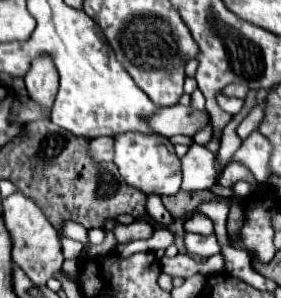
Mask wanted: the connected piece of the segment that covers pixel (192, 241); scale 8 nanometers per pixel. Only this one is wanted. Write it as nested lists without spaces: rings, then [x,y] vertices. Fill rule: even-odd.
[[[186,233],[184,237],[184,245],[188,249],[188,253],[192,255],[198,255],[198,257],[210,257],[210,255],[216,255],[220,253],[220,243],[216,239],[216,235],[196,235],[196,233]]]

